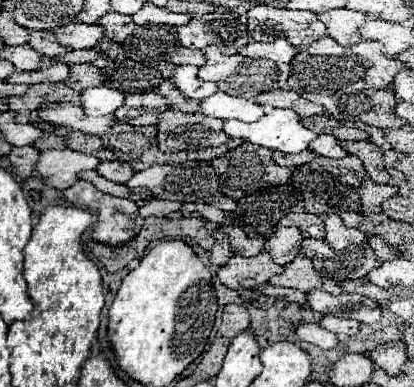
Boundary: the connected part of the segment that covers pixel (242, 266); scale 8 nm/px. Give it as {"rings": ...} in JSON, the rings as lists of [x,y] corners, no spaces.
{"rings":[[[262,251],[256,257],[234,255],[232,261],[216,271],[216,275],[230,289],[256,289],[260,285],[266,285],[270,277],[282,271],[282,265],[276,265],[272,261],[272,255],[268,251]]]}

